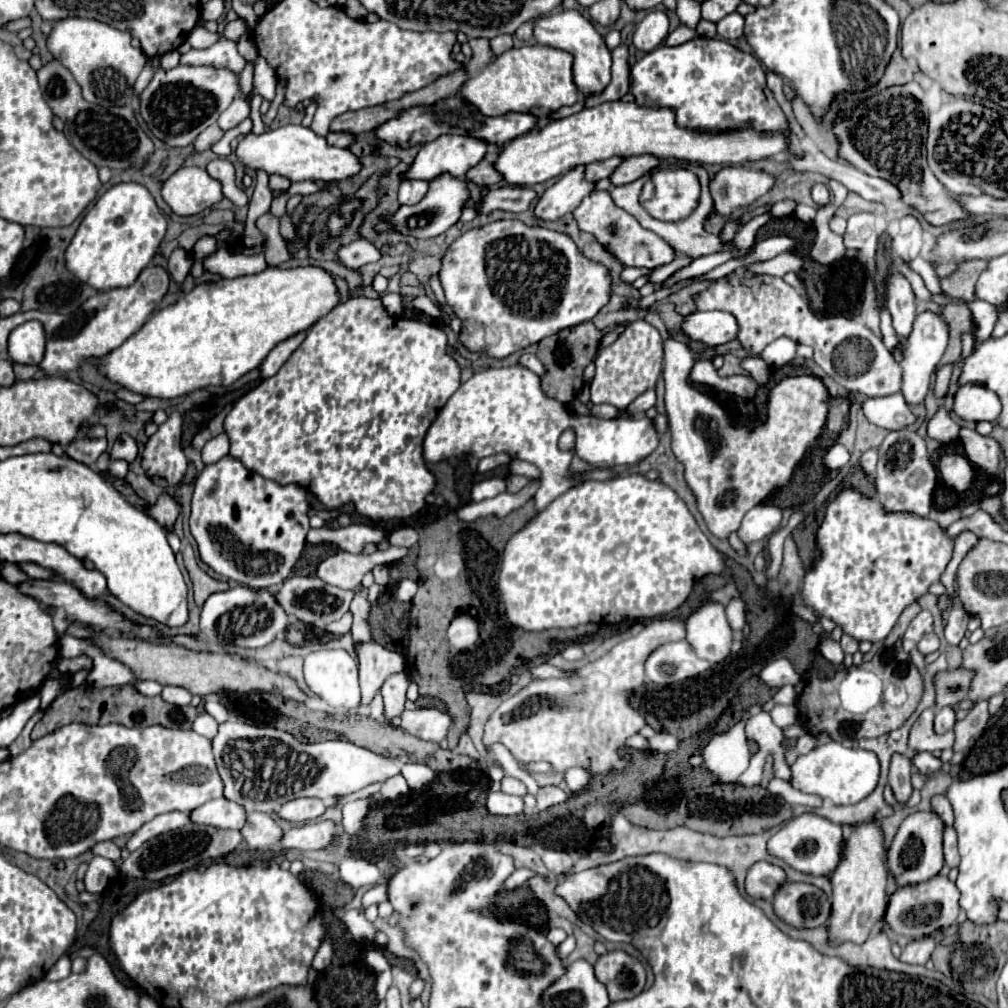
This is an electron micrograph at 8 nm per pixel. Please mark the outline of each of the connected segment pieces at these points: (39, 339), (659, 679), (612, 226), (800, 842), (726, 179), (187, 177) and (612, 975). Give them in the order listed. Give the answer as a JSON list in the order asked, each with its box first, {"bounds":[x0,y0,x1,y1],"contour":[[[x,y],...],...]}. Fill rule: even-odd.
[{"bounds":[9,321,45,365],"contour":[[[25,321],[9,333],[9,357],[15,363],[39,365],[45,353],[45,331],[39,321]]]},{"bounds":[645,641,711,685],"contour":[[[687,641],[665,643],[653,651],[645,663],[645,673],[651,683],[671,685],[707,671],[711,665],[695,655]]]},{"bounds":[573,191,675,267],"contour":[[[591,191],[581,205],[573,211],[573,217],[581,231],[591,233],[597,237],[597,241],[609,249],[619,261],[623,261],[627,267],[661,267],[675,259],[675,251],[655,233],[643,229],[635,217],[631,217],[625,209],[617,207],[607,191]]]},{"bounds":[769,813,845,877],"contour":[[[803,813],[801,817],[791,819],[789,823],[783,825],[779,833],[775,833],[769,839],[769,853],[773,857],[783,859],[789,867],[809,875],[829,877],[835,871],[835,867],[841,863],[843,849],[845,849],[845,839],[843,839],[841,825],[835,825],[815,813]]]},{"bounds":[711,167,773,217],"contour":[[[723,167],[711,181],[715,209],[723,217],[729,217],[733,209],[747,207],[753,201],[757,201],[757,197],[767,193],[767,189],[771,189],[773,183],[773,175],[763,171],[745,167]]]},{"bounds":[161,167,223,215],"contour":[[[181,167],[161,189],[165,203],[177,215],[197,215],[223,199],[221,183],[199,167]]]},{"bounds":[595,951,645,1001],"contour":[[[625,951],[601,955],[595,963],[595,975],[607,987],[611,1001],[633,999],[645,987],[645,969],[641,961]]]}]

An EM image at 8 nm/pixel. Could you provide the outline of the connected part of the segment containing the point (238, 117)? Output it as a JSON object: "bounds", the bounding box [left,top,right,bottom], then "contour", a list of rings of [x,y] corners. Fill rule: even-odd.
{"bounds":[217,97,249,131],"contour":[[[237,97],[217,119],[217,125],[223,129],[223,131],[229,131],[233,127],[237,127],[243,119],[249,117],[249,103],[245,103],[241,97]]]}

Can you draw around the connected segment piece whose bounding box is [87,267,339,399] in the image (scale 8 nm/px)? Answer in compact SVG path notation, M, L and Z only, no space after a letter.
M267 267L255 275L235 279L219 279L195 285L175 305L159 309L149 321L131 335L121 347L99 359L87 359L113 383L139 393L143 397L175 399L209 385L231 385L245 373L257 369L267 353L281 341L299 331L309 329L317 319L327 315L339 303L339 293L333 279L321 267L277 269Z

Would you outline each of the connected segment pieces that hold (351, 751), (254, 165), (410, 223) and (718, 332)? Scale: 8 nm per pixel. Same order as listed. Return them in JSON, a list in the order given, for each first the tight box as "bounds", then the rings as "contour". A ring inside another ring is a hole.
[{"bounds":[267,727,399,799],"contour":[[[271,727],[271,733],[267,733],[267,737],[275,739],[275,741],[283,741],[285,745],[289,745],[293,751],[297,753],[307,753],[309,757],[313,757],[319,765],[319,775],[317,779],[303,787],[299,793],[295,793],[295,797],[319,797],[319,799],[329,799],[329,797],[335,797],[335,795],[349,795],[349,793],[355,793],[371,783],[379,783],[379,781],[385,781],[393,775],[399,773],[399,765],[393,761],[393,759],[387,759],[379,753],[373,753],[365,747],[357,747],[349,741],[323,741],[323,743],[299,743],[293,735],[289,733],[283,733],[283,731],[277,731]]]},{"bounds":[235,125,361,183],"contour":[[[283,125],[261,135],[247,133],[235,147],[237,161],[251,171],[265,171],[267,175],[279,173],[291,183],[295,181],[341,181],[359,173],[361,163],[349,149],[337,149],[327,145],[325,137],[317,137],[309,127],[303,125]]]},{"bounds":[389,173,471,239],"contour":[[[443,173],[443,177],[435,177],[435,181],[431,181],[431,191],[423,197],[423,201],[419,201],[417,205],[411,205],[411,207],[403,205],[395,213],[395,217],[391,217],[389,221],[405,235],[413,235],[419,239],[437,237],[459,221],[461,211],[467,205],[469,197],[471,197],[471,193],[467,187],[467,179],[459,179],[459,177],[451,177],[451,173]]]},{"bounds":[683,311,739,347],"contour":[[[695,311],[683,321],[683,331],[695,341],[717,347],[733,341],[739,333],[739,325],[735,317],[725,311]]]}]

